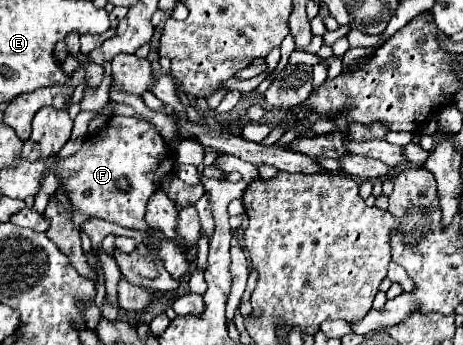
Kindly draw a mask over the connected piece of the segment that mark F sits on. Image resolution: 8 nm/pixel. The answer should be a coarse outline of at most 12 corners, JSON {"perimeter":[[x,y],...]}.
{"perimeter":[[111,116],[57,176],[83,216],[145,230],[173,154]]}

